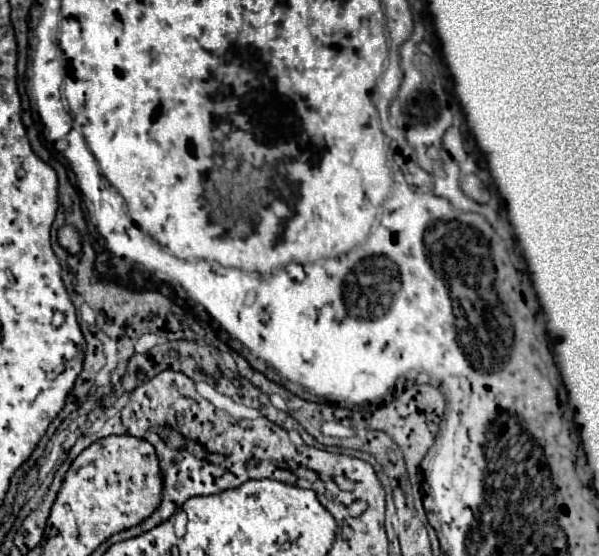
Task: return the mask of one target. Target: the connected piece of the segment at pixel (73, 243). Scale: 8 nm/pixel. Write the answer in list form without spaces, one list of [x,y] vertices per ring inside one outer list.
[[[64,225],[58,229],[58,243],[60,247],[70,253],[70,255],[76,255],[80,253],[82,249],[82,239],[80,239],[80,231],[72,225]]]

